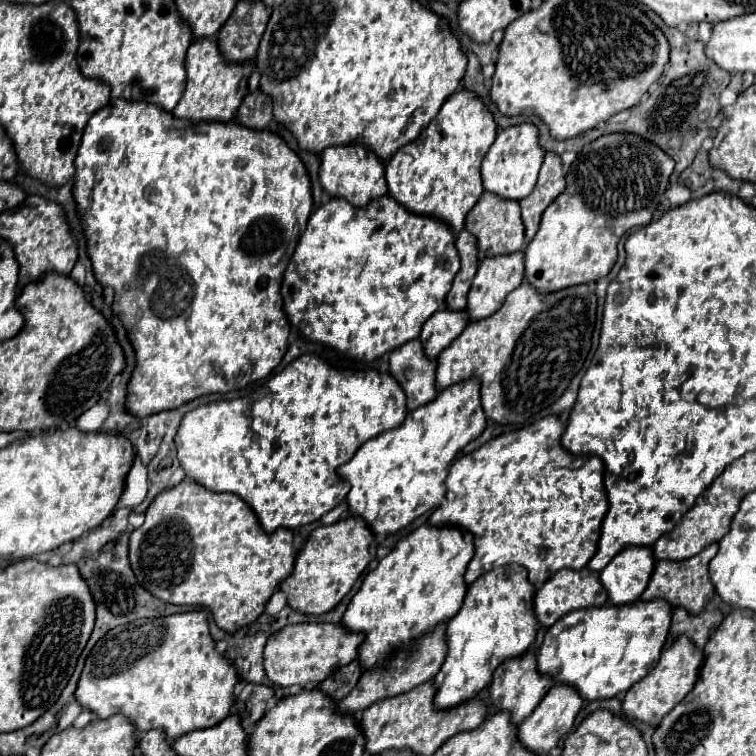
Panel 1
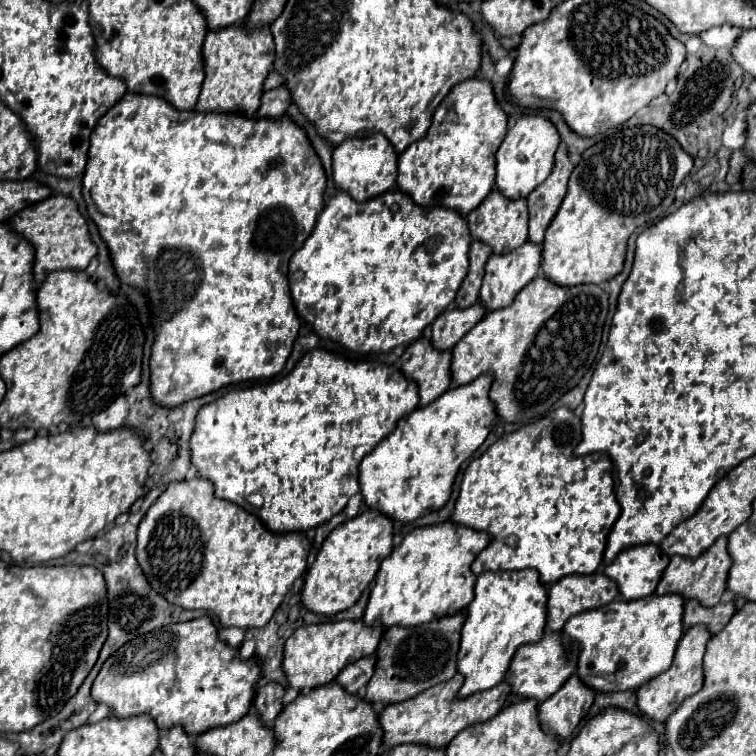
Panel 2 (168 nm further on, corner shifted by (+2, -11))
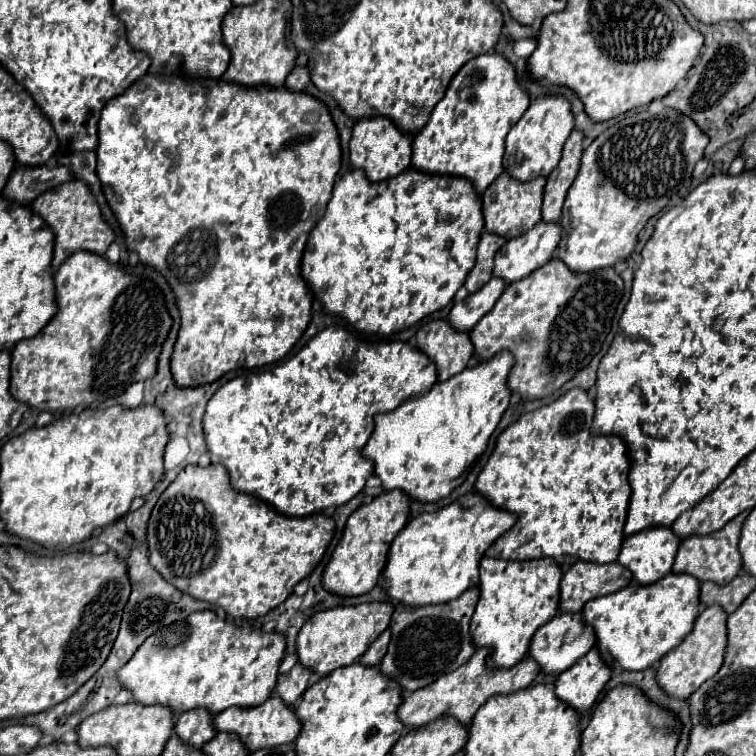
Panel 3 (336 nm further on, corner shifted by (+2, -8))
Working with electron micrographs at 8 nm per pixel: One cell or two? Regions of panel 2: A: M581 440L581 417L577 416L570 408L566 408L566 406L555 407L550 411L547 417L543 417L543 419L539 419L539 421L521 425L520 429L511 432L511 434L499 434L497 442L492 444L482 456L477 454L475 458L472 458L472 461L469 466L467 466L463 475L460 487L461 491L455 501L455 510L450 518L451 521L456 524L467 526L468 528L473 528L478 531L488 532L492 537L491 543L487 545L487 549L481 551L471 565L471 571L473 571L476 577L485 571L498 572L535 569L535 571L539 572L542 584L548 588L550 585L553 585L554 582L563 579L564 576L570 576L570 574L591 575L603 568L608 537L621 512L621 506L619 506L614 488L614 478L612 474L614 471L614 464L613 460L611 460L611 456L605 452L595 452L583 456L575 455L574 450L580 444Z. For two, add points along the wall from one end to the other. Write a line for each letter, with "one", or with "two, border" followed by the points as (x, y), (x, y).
A: one

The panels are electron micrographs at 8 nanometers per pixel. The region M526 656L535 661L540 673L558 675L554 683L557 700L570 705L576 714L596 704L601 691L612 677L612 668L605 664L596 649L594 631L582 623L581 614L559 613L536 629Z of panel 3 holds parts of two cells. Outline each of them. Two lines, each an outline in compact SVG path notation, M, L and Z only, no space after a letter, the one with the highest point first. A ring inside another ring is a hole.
M559 613L536 629L531 638L526 656L535 661L540 673L545 675L559 675L577 663L593 647L596 647L594 631L582 623L581 614Z
M593 647L575 665L557 676L554 683L557 700L570 705L576 714L583 713L596 704L612 672L598 649Z

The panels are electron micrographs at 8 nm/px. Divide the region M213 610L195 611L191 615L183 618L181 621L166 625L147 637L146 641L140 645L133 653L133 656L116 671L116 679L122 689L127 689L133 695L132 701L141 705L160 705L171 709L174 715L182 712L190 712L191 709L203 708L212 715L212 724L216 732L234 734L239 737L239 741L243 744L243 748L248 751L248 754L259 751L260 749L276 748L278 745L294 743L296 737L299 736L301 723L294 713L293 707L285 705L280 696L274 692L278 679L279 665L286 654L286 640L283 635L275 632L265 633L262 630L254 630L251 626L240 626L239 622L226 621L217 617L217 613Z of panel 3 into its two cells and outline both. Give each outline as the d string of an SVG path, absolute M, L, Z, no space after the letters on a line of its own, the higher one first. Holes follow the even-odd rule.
M215 609L195 611L181 621L160 628L156 633L147 637L146 641L143 641L143 644L135 650L133 656L131 656L131 658L129 658L128 661L116 671L116 679L119 685L121 685L122 689L127 689L131 692L133 695L132 701L146 706L164 706L171 709L171 712L174 713L174 715L178 715L182 712L190 712L191 709L203 708L206 709L209 714L215 716L229 708L245 709L258 707L258 705L262 705L266 699L269 699L269 697L275 693L274 688L276 687L278 679L279 665L286 654L286 640L284 640L283 635L275 632L275 630L271 633L265 633L262 630L254 630L249 625L242 627L237 621L229 623L229 621L217 617L217 613L215 612Z
M276 693L255 708L229 708L212 716L212 724L216 732L234 734L239 737L248 754L260 749L276 748L278 745L294 743L299 736L301 723L294 713L293 707L285 705Z

